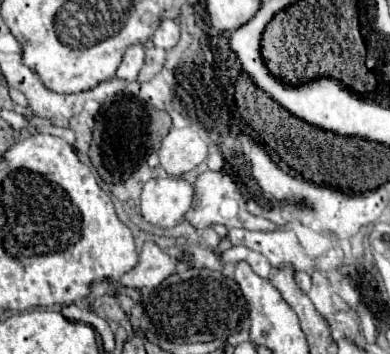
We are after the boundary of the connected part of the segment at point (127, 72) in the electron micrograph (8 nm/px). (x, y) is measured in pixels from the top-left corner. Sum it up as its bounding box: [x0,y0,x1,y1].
[114,45,144,81]

